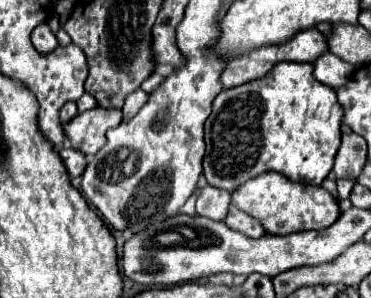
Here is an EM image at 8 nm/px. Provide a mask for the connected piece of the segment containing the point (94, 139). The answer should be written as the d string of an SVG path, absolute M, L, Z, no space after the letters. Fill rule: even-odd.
M95 107L71 119L69 125L65 127L65 135L75 149L83 151L85 155L95 155L107 143L105 137L107 129L117 127L121 121L123 121L121 109Z

